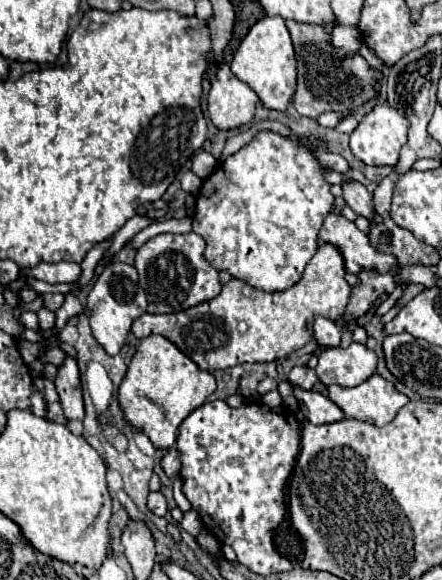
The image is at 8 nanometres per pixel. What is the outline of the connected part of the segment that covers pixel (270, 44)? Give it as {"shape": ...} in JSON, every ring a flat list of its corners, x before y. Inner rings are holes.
{"shape":[[265,16,257,20,243,42,239,44,233,62,231,72,259,96,265,108,273,110,285,110,289,100,295,94,297,88,297,58,293,50,293,42,289,36,289,30,285,26,285,20,281,16]]}

